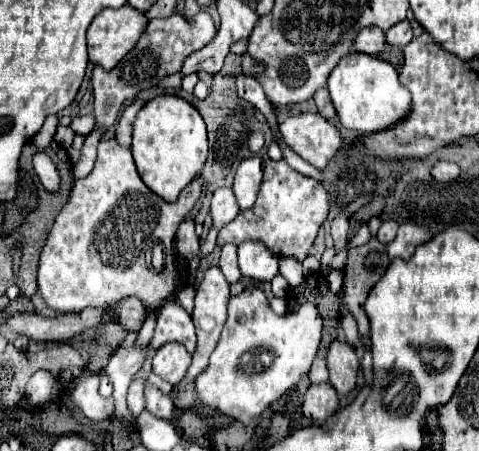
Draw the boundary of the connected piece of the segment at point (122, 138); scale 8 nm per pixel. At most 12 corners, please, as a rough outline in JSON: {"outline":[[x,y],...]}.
{"outline":[[135,102],[117,122],[117,142],[131,146],[131,128],[141,102]]}

